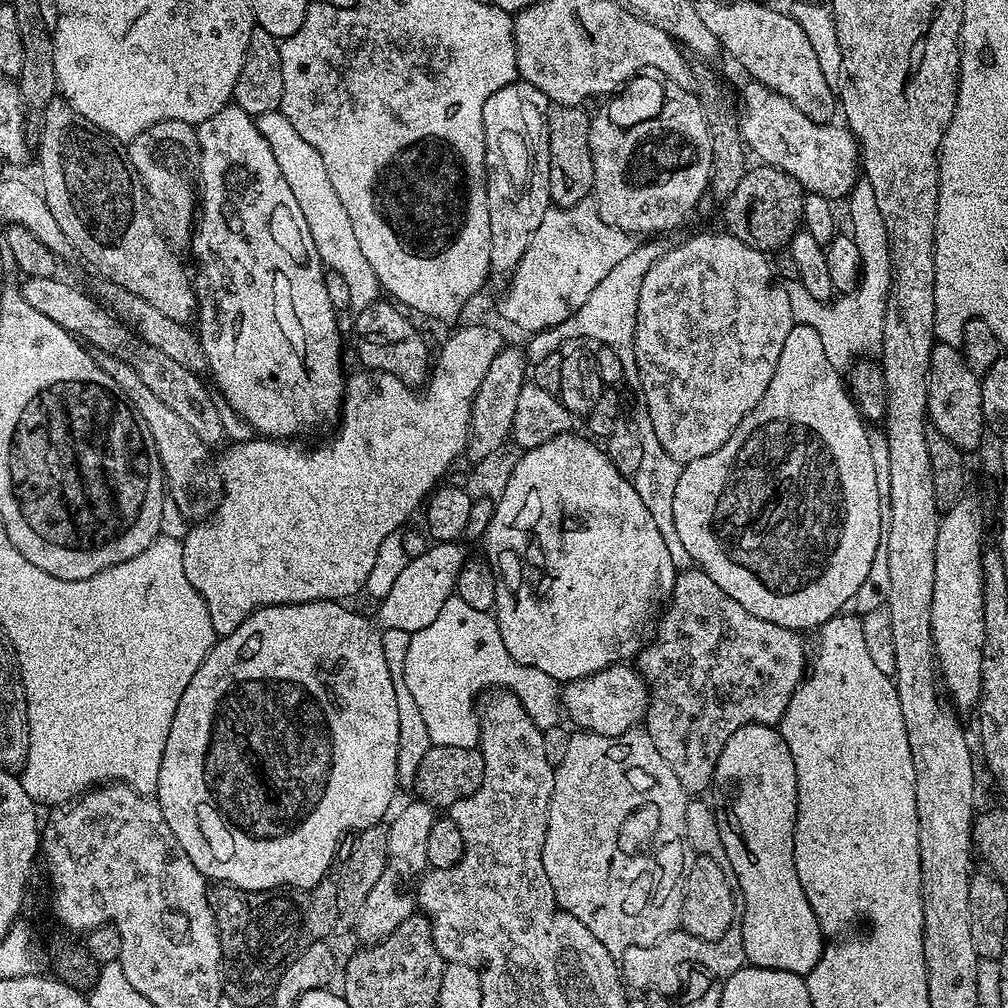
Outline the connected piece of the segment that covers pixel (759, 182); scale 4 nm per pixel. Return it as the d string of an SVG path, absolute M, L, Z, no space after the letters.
M767 166L755 167L749 167L745 171L734 194L730 194L730 198L723 201L723 227L727 235L738 238L738 242L759 252L772 254L775 248L787 249L793 234L801 227L806 193L797 180L790 178L790 174Z

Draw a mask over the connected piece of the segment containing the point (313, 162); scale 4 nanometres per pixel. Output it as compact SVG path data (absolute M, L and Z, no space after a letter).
M279 110L255 117L255 121L262 138L266 138L266 143L270 145L270 150L274 153L274 162L278 162L278 170L282 170L282 178L286 178L290 191L298 201L298 207L302 209L302 215L306 218L306 226L310 226L310 238L314 238L314 246L320 255L320 263L325 269L342 274L350 290L350 302L353 309L370 307L381 299L382 289L370 262L366 262L366 254L362 254L362 246L358 246L358 237L354 234L354 225L350 223L350 214L346 214L346 206L342 206L342 198L338 198L333 184L330 183L330 174L326 174L322 154L318 154L318 150L314 150L314 146L310 146L310 142L306 142L306 138L302 138L302 134L294 130L294 126L290 126L290 118L286 118Z

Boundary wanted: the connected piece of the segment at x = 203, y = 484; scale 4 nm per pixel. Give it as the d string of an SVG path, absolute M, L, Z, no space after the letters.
M104 354L99 357L98 363L102 370L106 370L106 374L110 374L110 378L114 378L114 386L122 390L122 394L139 414L140 422L146 426L164 471L167 495L176 503L184 519L200 522L211 517L220 503L222 489L217 465L213 457L212 460L208 457L209 445L204 444L202 438L198 438L198 434L190 430L190 425L184 419L178 418L178 414L174 414L174 410L170 410L166 402L162 402L147 388L146 382L138 378L134 366L127 359Z

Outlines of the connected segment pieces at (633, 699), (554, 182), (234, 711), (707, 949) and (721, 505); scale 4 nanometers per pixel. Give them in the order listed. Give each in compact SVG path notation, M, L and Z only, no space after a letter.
M631 663L611 664L593 676L567 681L562 688L562 708L577 729L599 736L621 736L633 731L647 714L648 686Z
M549 103L548 111L548 145L550 146L550 201L557 208L569 208L589 199L592 196L594 182L594 162L590 150L590 126L592 121L589 113L584 113L583 107L575 104Z
M315 600L314 602L302 602L301 604L270 604L250 613L228 636L222 636L212 645L212 649L206 654L202 666L194 670L194 678L182 690L182 698L178 698L178 710L174 710L174 722L170 722L170 734L166 737L166 750L162 754L162 766L158 766L158 786L154 793L157 806L162 810L162 818L166 818L166 826L178 838L178 846L186 850L186 858L198 866L198 870L205 878L212 882L221 884L232 884L242 890L254 890L255 892L266 892L269 890L280 890L289 888L313 888L325 879L328 867L332 864L332 858L336 854L336 846L340 838L348 831L356 832L368 828L372 824L379 824L389 815L388 807L392 799L398 793L398 781L396 779L396 763L398 762L398 698L394 690L394 682L390 670L386 666L386 654L384 653L384 636L379 632L366 617L360 612L351 612L344 608L343 603L334 600Z
M677 930L667 932L665 936L658 938L658 942L654 942L651 946L630 946L628 952L619 953L618 963L620 974L627 978L626 984L629 989L637 988L641 992L640 994L650 992L668 994L674 988L672 971L675 968L681 967L680 969L683 969L685 966L695 966L697 969L711 972L717 978L727 978L734 975L739 968L745 967L746 961L739 939L732 938L727 942L703 940L702 938L694 938L689 932Z
M793 323L790 334L786 334L786 343L782 345L782 354L778 354L774 378L770 378L770 386L766 386L766 394L762 394L758 406L754 406L754 410L750 410L750 414L742 418L734 434L730 434L730 438L717 452L706 454L706 458L698 458L680 469L678 486L674 486L672 517L674 527L678 530L678 538L682 541L682 546L686 546L686 554L690 554L692 564L714 578L714 583L722 586L724 593L734 598L738 606L750 610L754 618L774 622L774 626L786 626L804 634L807 633L807 628L819 630L830 618L841 615L851 605L854 594L858 594L858 586L862 586L866 574L870 574L870 562L874 562L874 553L878 551L878 542L882 539L878 482L874 479L874 458L870 458L872 436L867 426L869 427L865 417L860 415L860 409L846 387L841 369L830 366L830 358L826 358L822 338L818 338L818 333L811 326Z

